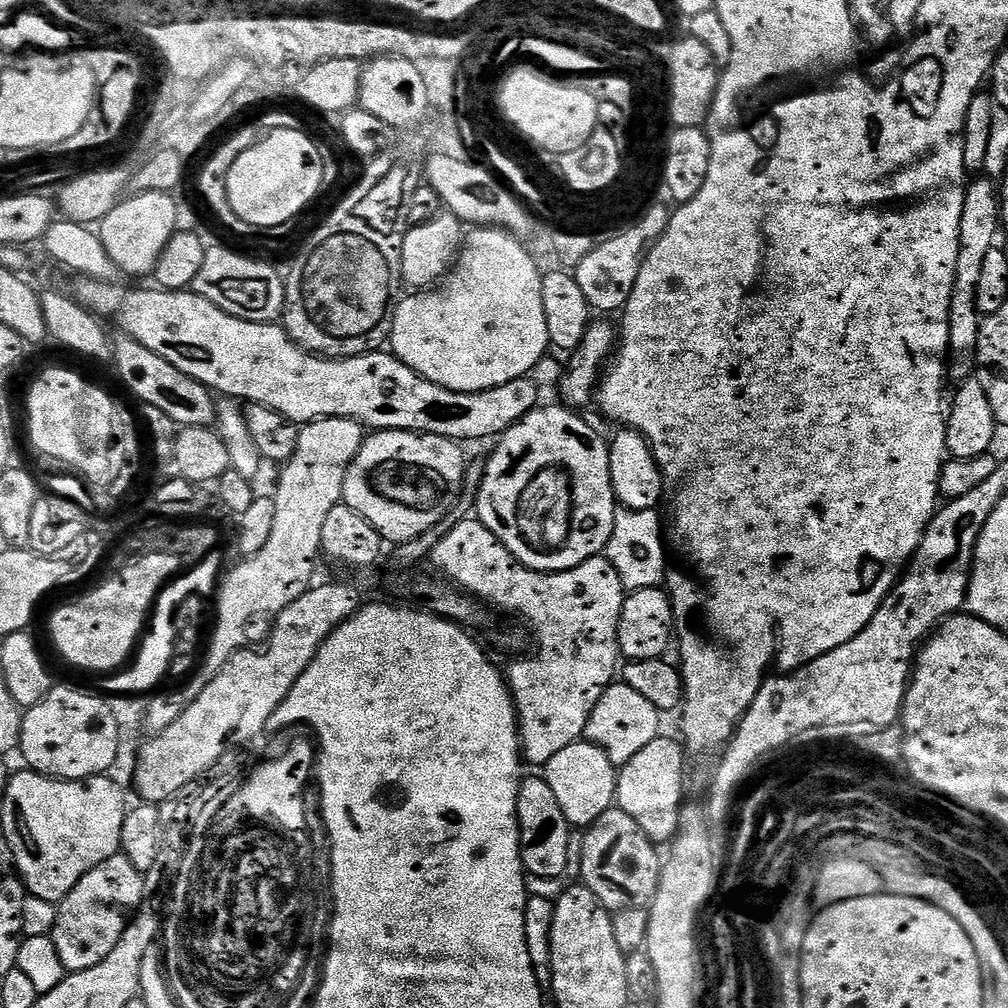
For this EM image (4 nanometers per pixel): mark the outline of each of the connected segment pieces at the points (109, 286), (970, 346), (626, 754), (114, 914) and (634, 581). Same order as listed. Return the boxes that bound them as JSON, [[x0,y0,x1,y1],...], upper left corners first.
[[70,275,541,440],[950,178,1000,382],[583,682,662,766],[51,854,145,973],[606,506,670,592]]

